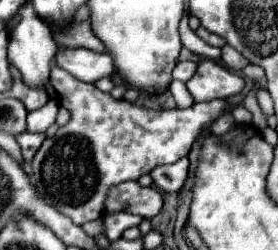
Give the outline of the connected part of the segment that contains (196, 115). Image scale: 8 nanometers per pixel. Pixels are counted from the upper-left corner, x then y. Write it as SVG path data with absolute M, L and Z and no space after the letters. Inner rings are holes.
M59 65L51 67L51 85L55 87L57 101L71 113L71 121L65 127L59 127L57 133L43 141L41 149L35 153L31 167L37 191L43 195L47 205L55 207L63 215L67 215L75 225L83 225L87 221L95 221L105 211L105 199L111 187L139 179L145 173L151 173L159 165L177 163L191 150L191 143L201 135L205 127L227 113L231 107L225 99L213 99L205 103L195 103L187 109L145 109L129 103L125 99L113 99L109 93L99 91L93 83L85 83L75 79L71 73L61 69Z

